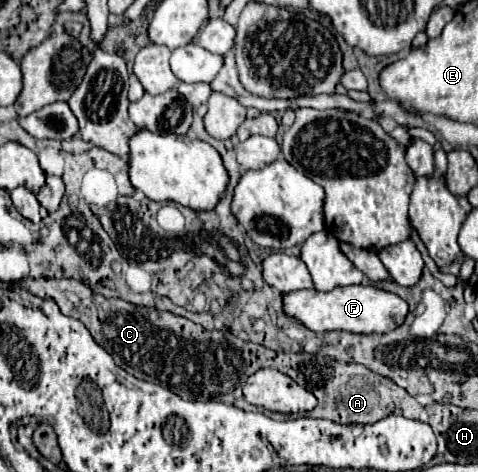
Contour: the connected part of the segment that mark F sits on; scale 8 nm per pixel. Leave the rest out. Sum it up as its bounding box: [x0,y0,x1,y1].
[282,286,408,334]

